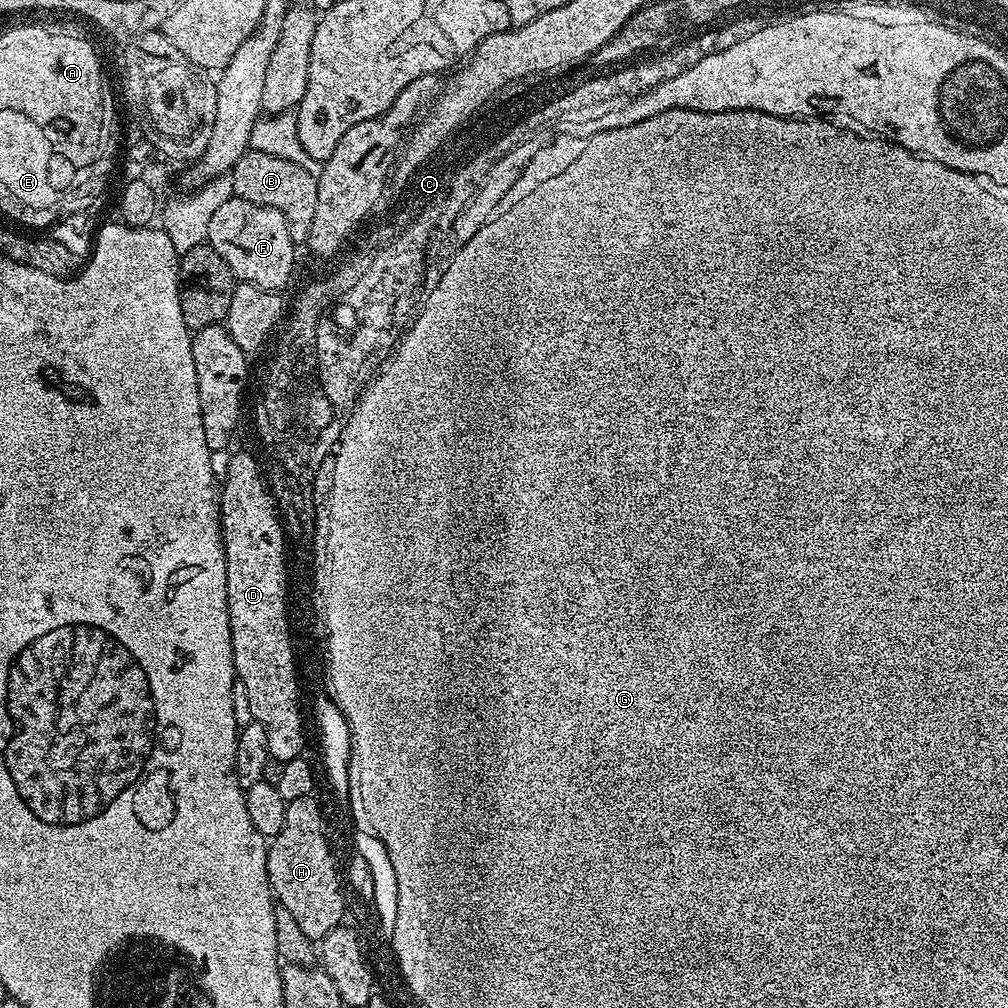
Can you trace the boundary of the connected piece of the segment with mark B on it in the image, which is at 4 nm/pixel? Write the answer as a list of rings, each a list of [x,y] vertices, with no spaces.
[[[247,151],[238,158],[230,173],[232,178],[232,194],[242,198],[246,202],[254,202],[258,206],[270,206],[286,218],[286,226],[290,230],[290,238],[298,246],[303,245],[303,238],[310,231],[310,222],[314,222],[314,205],[318,202],[318,189],[314,186],[315,178],[306,174],[302,166],[295,162],[286,162],[286,158],[274,158],[274,154],[262,154],[261,152]]]

